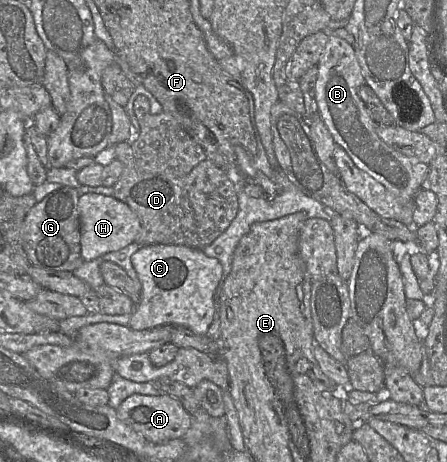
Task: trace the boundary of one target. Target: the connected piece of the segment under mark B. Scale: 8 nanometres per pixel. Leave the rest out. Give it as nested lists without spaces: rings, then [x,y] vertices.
[[[331,34],[319,60],[318,77],[313,91],[315,109],[335,143],[342,147],[357,168],[368,173],[388,191],[401,198],[414,198],[421,190],[428,164],[409,158],[387,145],[377,134],[377,123],[371,118],[358,89],[365,84],[353,45]]]

